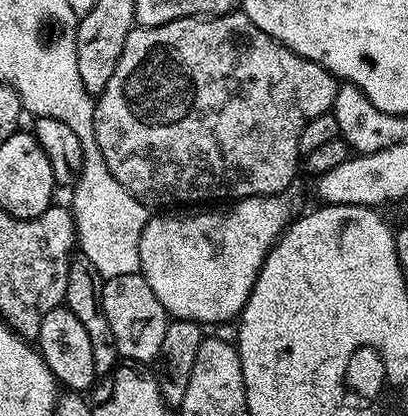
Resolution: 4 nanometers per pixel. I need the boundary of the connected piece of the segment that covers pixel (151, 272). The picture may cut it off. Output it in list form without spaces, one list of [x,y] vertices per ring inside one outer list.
[[[290,193],[253,195],[247,199],[233,200],[223,207],[226,207],[223,211],[174,209],[171,215],[154,213],[144,225],[144,233],[140,233],[138,270],[148,285],[152,285],[152,293],[156,293],[160,305],[164,305],[167,316],[203,325],[237,320],[256,285],[268,253],[296,215],[294,199]]]

